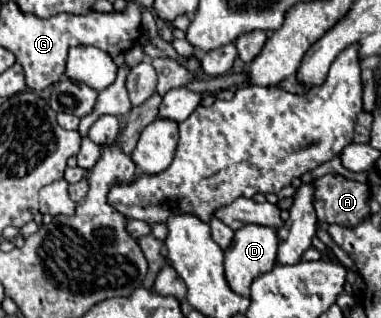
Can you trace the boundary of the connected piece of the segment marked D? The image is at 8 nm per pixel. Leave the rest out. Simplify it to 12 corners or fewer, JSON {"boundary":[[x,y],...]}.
{"boundary":[[245,225],[225,251],[229,287],[249,297],[253,279],[271,271],[277,231]]}

